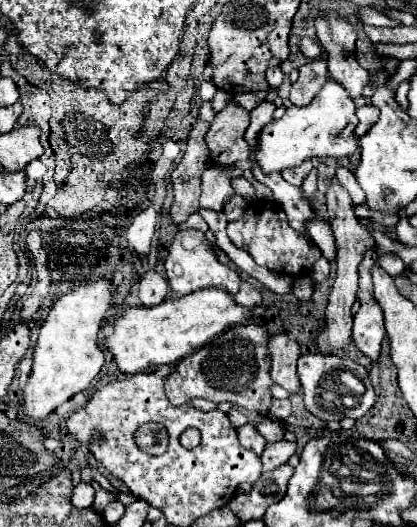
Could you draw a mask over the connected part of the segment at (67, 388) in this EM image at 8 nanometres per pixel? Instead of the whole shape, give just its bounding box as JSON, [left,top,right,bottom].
[22,276,114,420]

